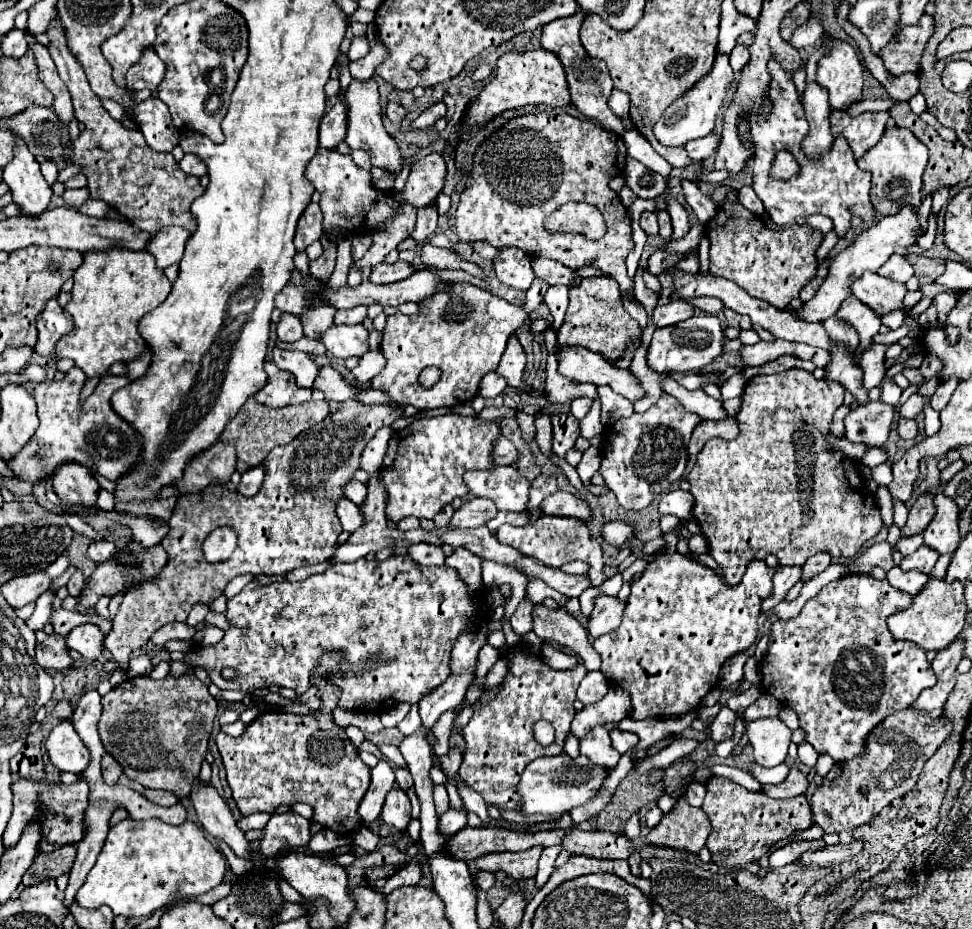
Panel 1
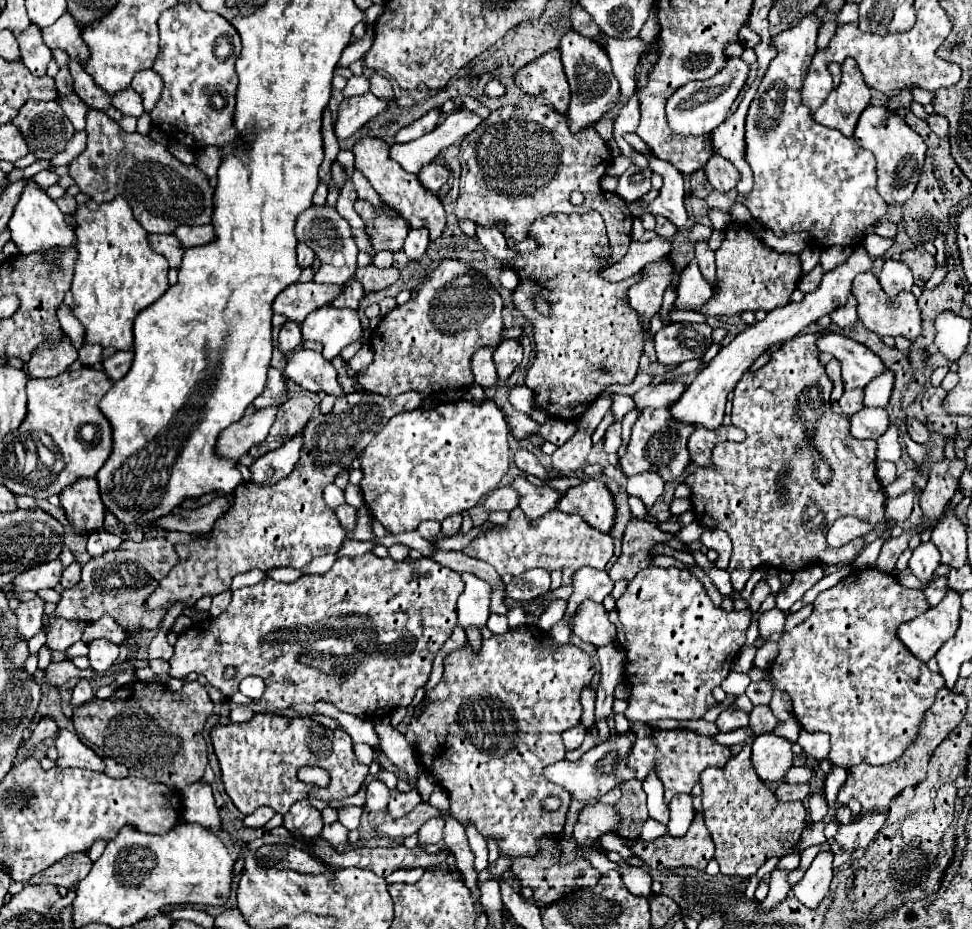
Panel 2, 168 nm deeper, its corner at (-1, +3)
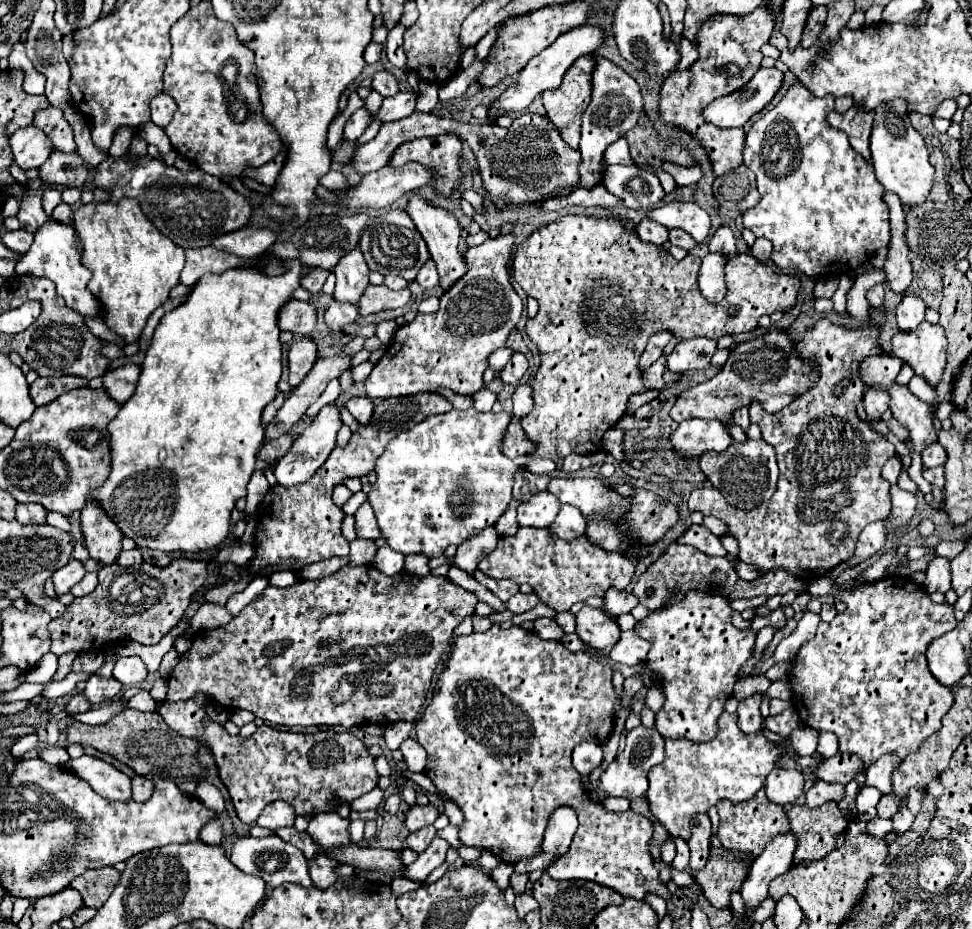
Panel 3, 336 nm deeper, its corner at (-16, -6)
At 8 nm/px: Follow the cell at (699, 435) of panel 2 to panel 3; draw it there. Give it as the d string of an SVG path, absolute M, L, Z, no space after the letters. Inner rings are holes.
M764 440L732 442L724 452L704 452L700 456L700 470L706 474L712 486L722 492L726 502L736 508L756 508L762 502L768 502L776 490L778 480L774 448Z

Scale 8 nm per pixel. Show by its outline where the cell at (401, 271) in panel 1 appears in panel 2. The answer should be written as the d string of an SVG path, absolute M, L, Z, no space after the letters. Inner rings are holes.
M373 265L357 269L355 277L361 281L361 285L365 287L365 295L373 293L373 291L383 291L389 285L393 285L399 279L399 271L395 267L389 269L377 269Z

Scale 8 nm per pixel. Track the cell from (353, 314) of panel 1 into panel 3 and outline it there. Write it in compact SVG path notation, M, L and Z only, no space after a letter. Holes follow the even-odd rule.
M360 248L356 252L350 252L340 260L340 268L336 268L336 288L334 288L334 300L338 302L350 302L358 304L364 290L368 288L368 266L364 262L364 256Z

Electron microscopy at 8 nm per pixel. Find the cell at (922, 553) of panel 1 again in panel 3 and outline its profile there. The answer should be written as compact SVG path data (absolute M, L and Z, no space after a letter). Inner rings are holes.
M934 556L928 564L926 570L926 582L924 582L924 590L928 594L932 592L942 592L946 594L950 590L950 560L942 558L942 556Z

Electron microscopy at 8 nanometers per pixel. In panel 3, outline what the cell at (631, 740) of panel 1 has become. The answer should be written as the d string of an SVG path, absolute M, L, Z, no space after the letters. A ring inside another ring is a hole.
M724 712L720 718L720 732L708 742L692 742L688 738L666 738L666 758L662 764L648 772L648 792L652 814L666 826L670 836L690 836L690 818L698 812L708 812L718 800L726 798L732 802L744 802L752 798L762 786L766 776L774 770L780 750L772 748L760 732L746 734L738 728L738 716Z

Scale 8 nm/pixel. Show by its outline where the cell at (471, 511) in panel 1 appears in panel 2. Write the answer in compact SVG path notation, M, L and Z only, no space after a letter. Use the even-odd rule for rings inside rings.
M499 487L483 501L487 511L513 511L517 507L517 491L513 487Z

